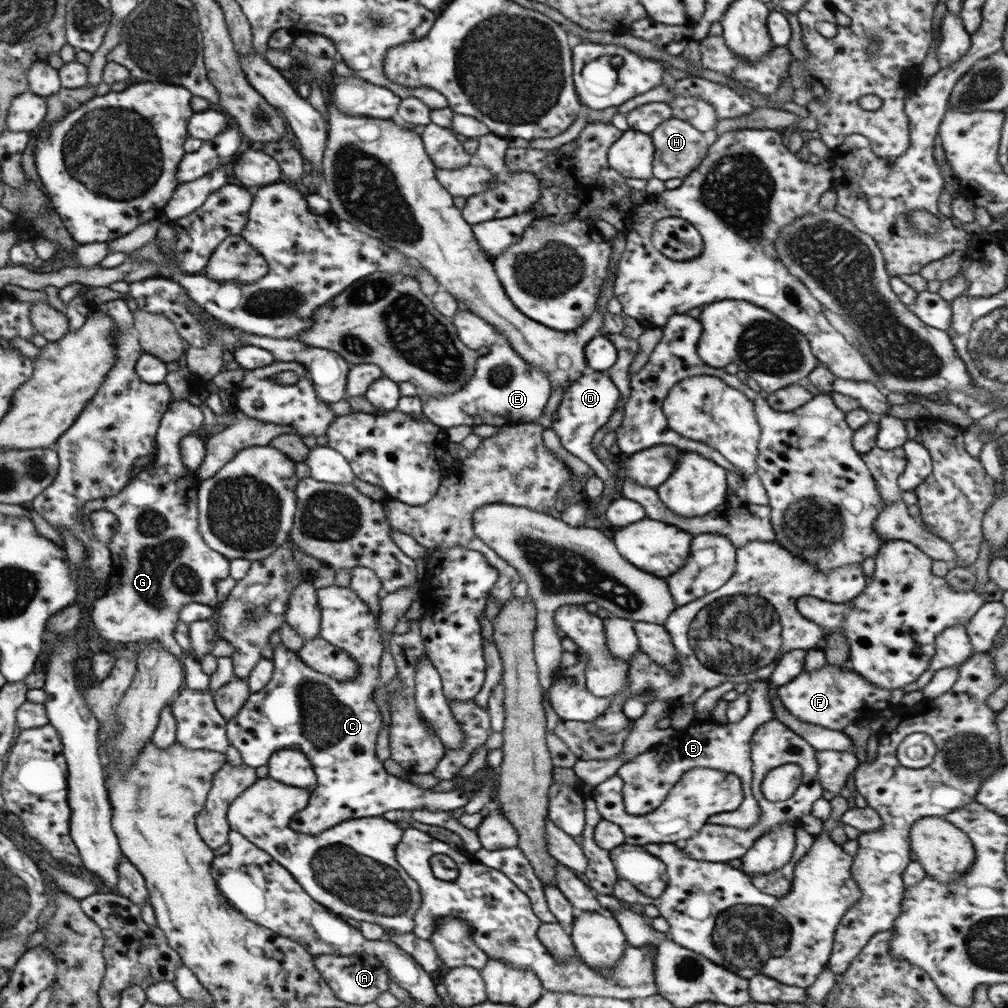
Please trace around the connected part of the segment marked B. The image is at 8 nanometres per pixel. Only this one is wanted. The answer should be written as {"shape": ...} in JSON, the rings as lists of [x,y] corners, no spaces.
{"shape":[[[756,681],[749,683],[745,691],[749,695],[749,709],[740,722],[729,722],[725,724],[712,723],[712,720],[696,722],[687,727],[676,729],[672,742],[660,744],[650,750],[635,756],[626,761],[617,772],[622,780],[622,801],[628,814],[644,816],[660,806],[668,796],[670,789],[680,780],[684,773],[691,769],[716,769],[724,770],[725,773],[733,774],[738,777],[742,783],[743,801],[740,806],[732,812],[721,812],[708,818],[711,825],[734,826],[740,830],[748,830],[753,827],[755,822],[759,821],[761,808],[759,802],[754,797],[754,791],[751,788],[753,777],[753,762],[751,759],[751,744],[753,734],[765,722],[775,718],[772,701],[769,702],[769,684],[766,681]]]}

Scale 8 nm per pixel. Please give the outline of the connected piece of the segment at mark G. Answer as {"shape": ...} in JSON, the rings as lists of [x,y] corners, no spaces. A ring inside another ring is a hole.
{"shape":[[[187,400],[173,402],[164,413],[164,419],[159,428],[159,449],[157,456],[144,468],[137,471],[128,486],[116,496],[90,500],[82,506],[81,516],[89,516],[94,511],[108,511],[119,522],[116,534],[107,544],[112,553],[114,570],[111,575],[113,581],[107,585],[106,592],[93,604],[92,624],[100,636],[115,645],[136,645],[158,641],[164,648],[183,660],[187,671],[187,686],[192,690],[208,691],[209,675],[201,669],[200,661],[192,658],[190,653],[179,646],[175,640],[175,628],[178,625],[178,615],[190,603],[200,603],[213,608],[218,606],[216,597],[216,582],[228,578],[231,561],[223,554],[212,550],[199,531],[199,511],[197,508],[197,494],[201,489],[201,482],[195,471],[191,471],[181,459],[181,448],[178,448],[180,438],[183,440],[190,435],[195,435],[204,425],[204,416],[200,406],[193,406]]]}

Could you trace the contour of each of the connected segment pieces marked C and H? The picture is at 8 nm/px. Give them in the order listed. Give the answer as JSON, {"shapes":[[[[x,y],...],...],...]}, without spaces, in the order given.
{"shapes":[[[[332,585],[317,590],[321,608],[320,637],[328,643],[349,652],[361,668],[359,675],[350,682],[336,680],[331,676],[316,672],[302,659],[292,658],[290,649],[282,646],[272,648],[273,675],[264,688],[251,693],[245,705],[227,721],[229,743],[237,748],[244,764],[252,768],[266,766],[271,754],[280,749],[292,749],[305,754],[312,763],[317,776],[317,787],[311,792],[309,803],[304,810],[291,818],[290,827],[298,833],[316,836],[323,830],[333,828],[340,822],[360,817],[382,816],[388,810],[428,809],[433,811],[453,811],[462,808],[469,801],[466,792],[454,788],[452,791],[436,792],[433,788],[422,789],[414,783],[386,773],[383,763],[376,754],[377,736],[381,731],[382,717],[371,694],[379,684],[379,664],[384,647],[381,640],[380,623],[364,601],[350,588]]],[[[674,117],[665,120],[651,134],[655,154],[653,160],[653,176],[658,180],[670,180],[670,178],[681,178],[688,176],[692,170],[700,165],[709,145],[704,139],[704,133],[696,130],[690,123]]]]}

